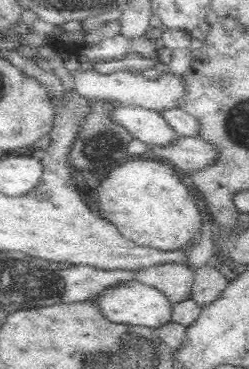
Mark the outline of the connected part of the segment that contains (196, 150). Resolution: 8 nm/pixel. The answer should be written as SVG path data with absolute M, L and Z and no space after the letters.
M181 137L177 145L166 146L163 149L150 149L150 152L169 160L183 172L200 171L213 166L219 158L220 150L210 142L200 137Z

